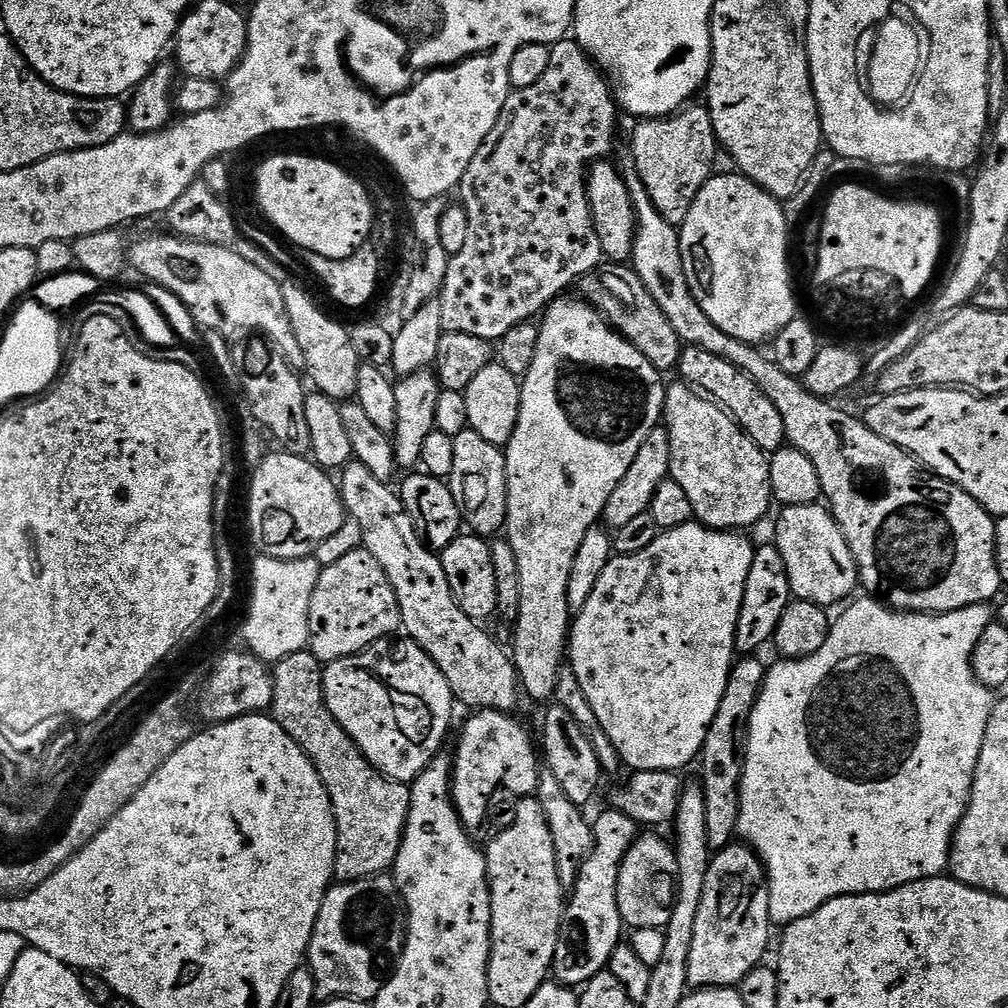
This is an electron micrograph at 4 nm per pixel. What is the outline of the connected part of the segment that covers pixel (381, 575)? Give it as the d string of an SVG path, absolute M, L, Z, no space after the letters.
M357 550L321 571L318 586L314 586L314 598L310 598L308 615L308 648L318 657L321 665L347 656L357 656L358 653L381 643L395 628L400 627L400 607L396 592L390 586L384 567L378 562L378 558L374 558L374 554L367 550Z

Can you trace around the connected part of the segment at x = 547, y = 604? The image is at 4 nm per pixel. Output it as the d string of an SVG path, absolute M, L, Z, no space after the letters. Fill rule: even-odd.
M561 298L552 301L539 321L538 350L535 351L534 362L527 374L522 377L520 386L518 426L506 446L508 457L506 539L518 558L518 578L522 582L520 617L514 622L516 641L512 644L511 657L512 661L516 663L516 675L520 677L520 688L527 695L529 692L536 700L549 701L555 697L560 672L566 666L566 649L570 644L570 625L574 619L574 613L568 607L567 586L570 582L571 567L574 566L575 555L578 554L579 546L581 546L586 532L597 527L598 521L603 517L606 502L610 498L610 494L614 494L614 486L618 486L618 482L622 482L622 474L626 474L626 470L630 470L630 462L634 462L638 450L642 450L642 442L646 442L650 430L654 430L661 423L664 415L664 393L666 391L665 377L653 366L650 358L646 358L646 354L642 354L642 350L638 350L624 335L617 332L604 319L604 314L599 308L593 308L591 303L585 302L583 299L580 299L581 301L568 299Z

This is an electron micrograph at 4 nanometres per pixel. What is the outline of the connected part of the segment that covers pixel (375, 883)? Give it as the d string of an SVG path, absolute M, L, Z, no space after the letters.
M391 875L333 883L318 910L306 957L306 966L314 974L317 1001L338 998L375 1001L382 978L400 963L407 940L404 897Z

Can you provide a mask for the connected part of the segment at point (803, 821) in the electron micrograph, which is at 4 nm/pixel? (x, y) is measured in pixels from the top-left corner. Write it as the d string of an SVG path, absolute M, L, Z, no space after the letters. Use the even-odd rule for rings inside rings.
M875 598L864 599L868 600L853 599L848 605L853 604L837 620L835 617L831 621L826 642L822 642L815 654L801 660L781 659L780 664L767 669L748 723L746 747L742 753L744 770L740 779L740 813L736 831L739 839L764 864L764 872L768 875L770 918L776 926L787 926L806 918L839 896L889 892L910 882L941 875L948 867L952 836L968 808L978 754L982 750L982 738L994 703L993 689L987 688L974 674L972 655L974 646L978 646L978 638L982 638L982 630L993 623L993 609L991 612L988 604L975 604L953 612L906 612Z

